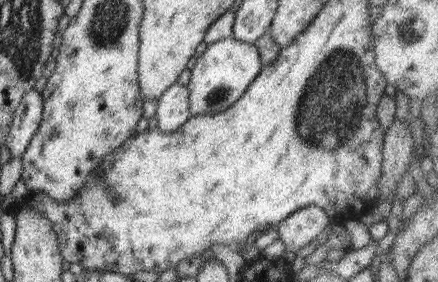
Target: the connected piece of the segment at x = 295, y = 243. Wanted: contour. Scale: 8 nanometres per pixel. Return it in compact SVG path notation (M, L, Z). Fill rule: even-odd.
M303 206L278 223L279 239L285 243L288 251L297 252L316 239L331 221L331 217L321 207Z

